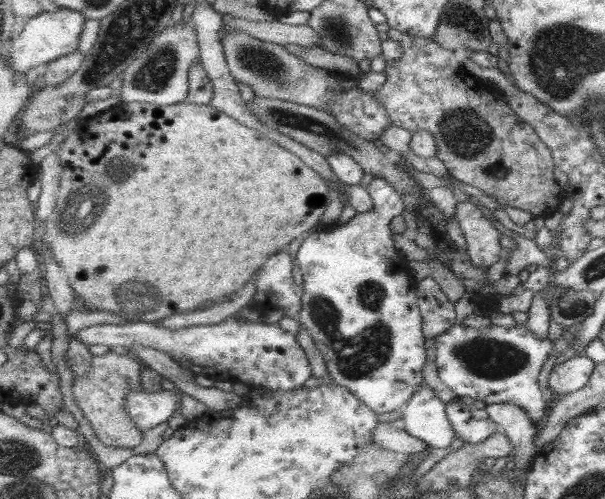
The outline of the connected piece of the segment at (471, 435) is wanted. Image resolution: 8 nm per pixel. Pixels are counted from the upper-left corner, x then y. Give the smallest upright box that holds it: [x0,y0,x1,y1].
[446,396,502,444]

